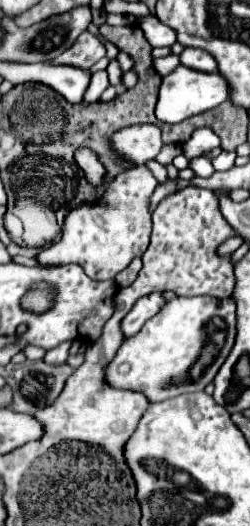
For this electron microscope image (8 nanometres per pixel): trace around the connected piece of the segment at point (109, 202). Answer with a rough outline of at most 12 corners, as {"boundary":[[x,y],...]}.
{"boundary":[[91,148],[75,162],[103,194],[63,222],[39,264],[111,280],[149,246],[145,166],[107,180]]}

